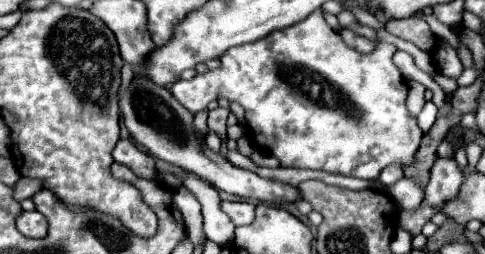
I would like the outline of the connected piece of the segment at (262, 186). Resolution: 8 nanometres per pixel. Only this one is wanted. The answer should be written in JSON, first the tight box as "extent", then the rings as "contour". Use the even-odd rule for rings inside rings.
{"extent":[120,74,300,204],"contour":[[[136,74],[132,78],[130,86],[120,96],[120,110],[122,110],[124,124],[130,132],[130,136],[138,144],[142,144],[148,150],[148,154],[152,154],[154,158],[162,158],[182,170],[198,174],[200,178],[208,180],[218,190],[236,194],[240,198],[252,198],[252,200],[274,202],[274,204],[296,202],[300,198],[298,188],[260,178],[258,174],[254,174],[250,170],[236,168],[234,164],[224,160],[220,154],[214,154],[208,146],[204,148],[204,142],[198,140],[196,130],[194,130],[194,116],[172,96],[170,90],[154,84],[146,76]],[[204,150],[206,150],[206,154],[204,154]]]}

